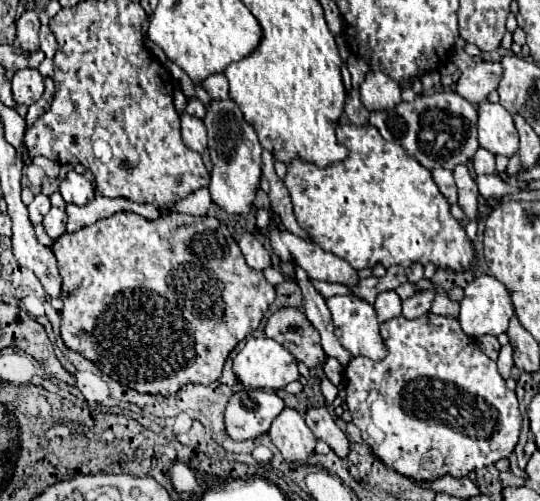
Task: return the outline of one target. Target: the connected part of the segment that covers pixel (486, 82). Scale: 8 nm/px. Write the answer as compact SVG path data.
M457 47L452 50L450 60L461 71L461 76L455 84L455 92L471 104L483 102L489 96L489 92L497 88L501 80L503 70L499 62L479 62L477 64L463 48Z

